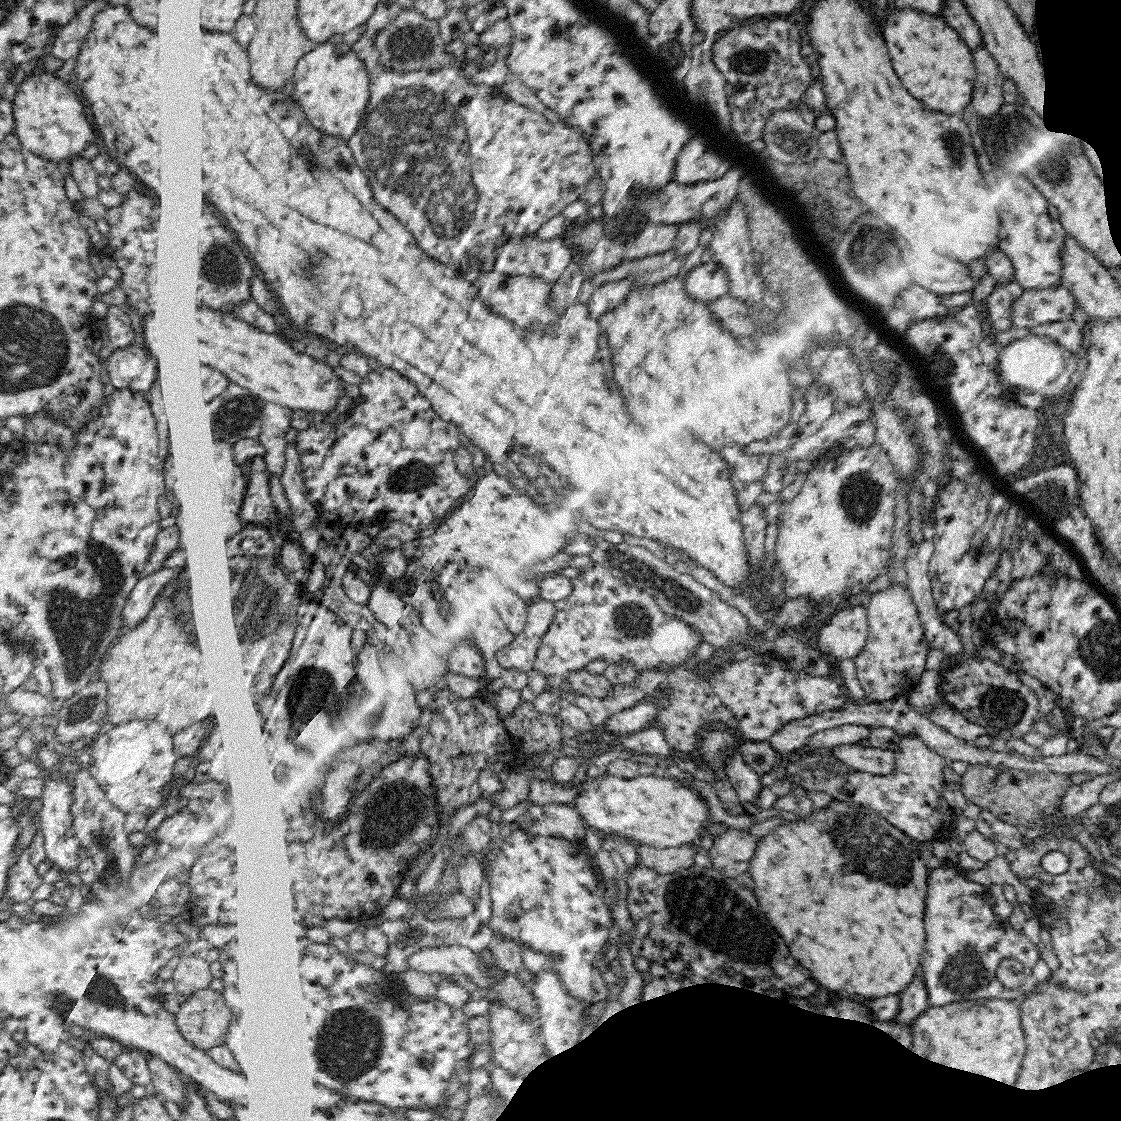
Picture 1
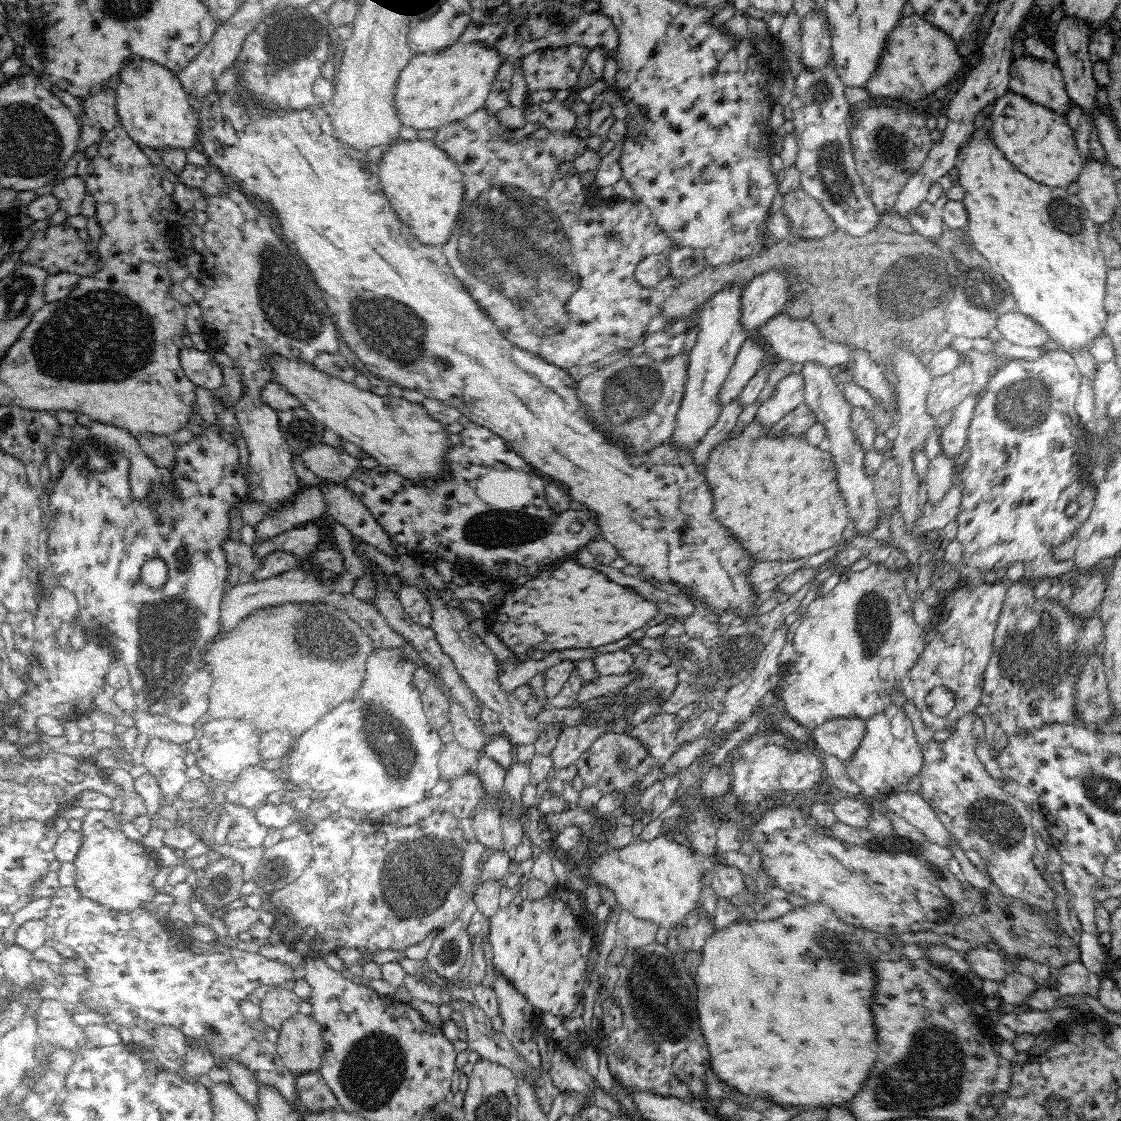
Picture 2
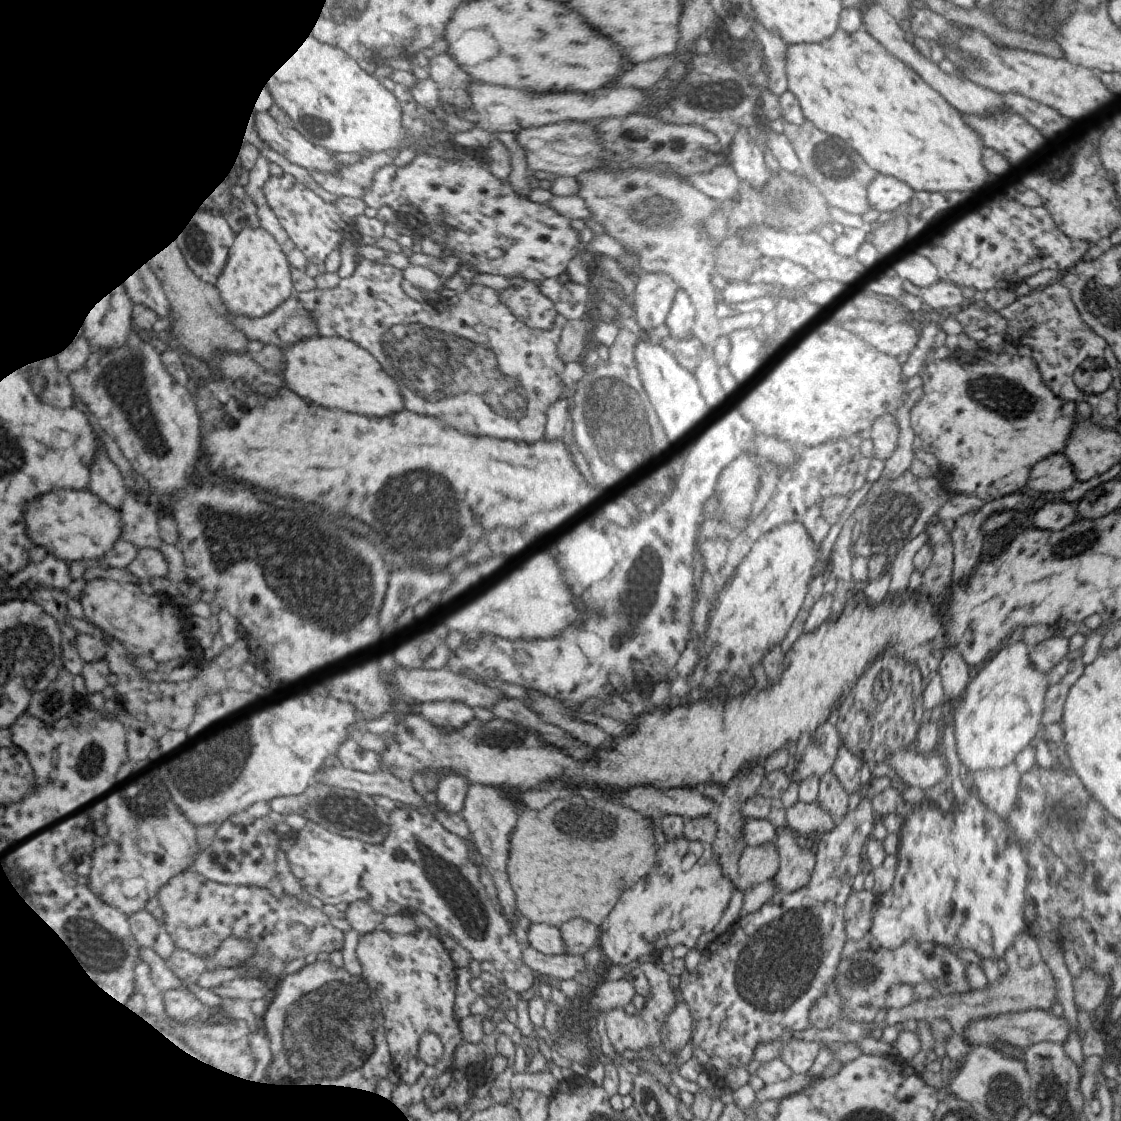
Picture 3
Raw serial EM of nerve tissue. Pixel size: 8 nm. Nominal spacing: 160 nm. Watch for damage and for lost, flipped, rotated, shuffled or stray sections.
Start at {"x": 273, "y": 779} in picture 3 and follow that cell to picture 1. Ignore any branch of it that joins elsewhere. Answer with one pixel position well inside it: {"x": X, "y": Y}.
{"x": 28, "y": 350}

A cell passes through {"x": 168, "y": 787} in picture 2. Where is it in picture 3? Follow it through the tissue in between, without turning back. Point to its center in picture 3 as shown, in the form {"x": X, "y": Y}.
{"x": 442, "y": 886}

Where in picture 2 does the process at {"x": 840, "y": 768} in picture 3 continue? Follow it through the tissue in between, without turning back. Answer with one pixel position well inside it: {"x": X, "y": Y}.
{"x": 657, "y": 679}

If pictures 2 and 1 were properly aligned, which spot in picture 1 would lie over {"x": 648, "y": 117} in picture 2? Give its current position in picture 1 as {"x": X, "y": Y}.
{"x": 547, "y": 25}

